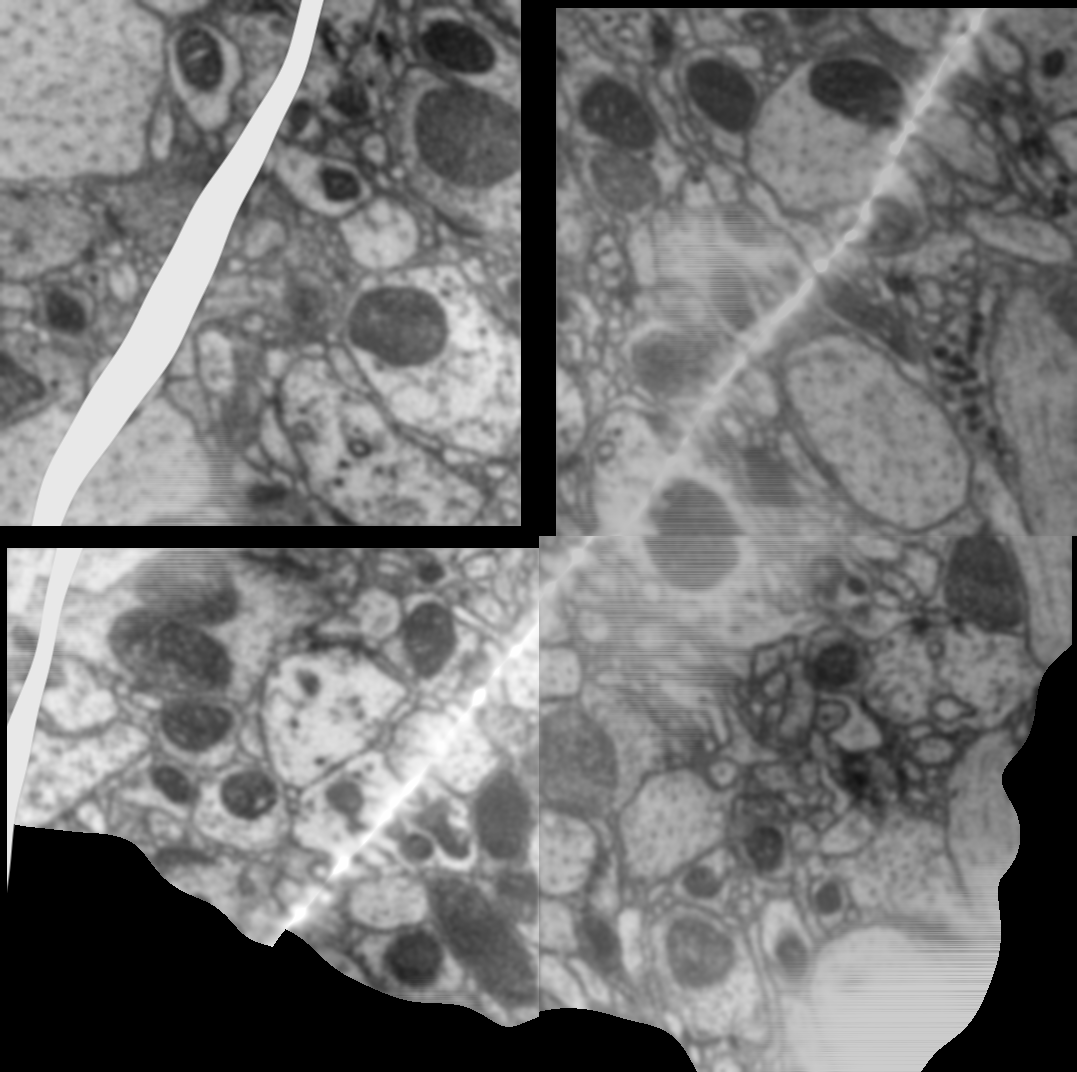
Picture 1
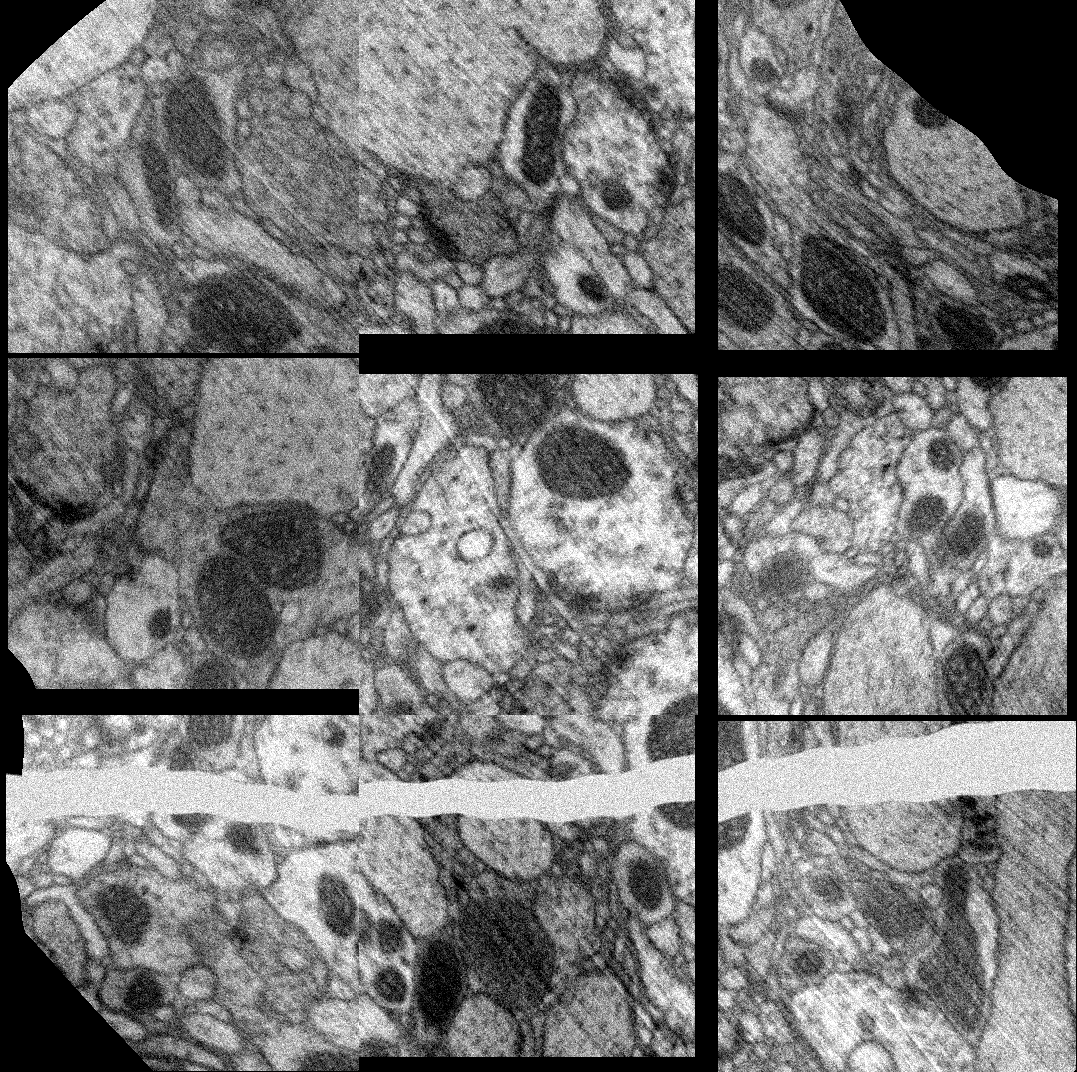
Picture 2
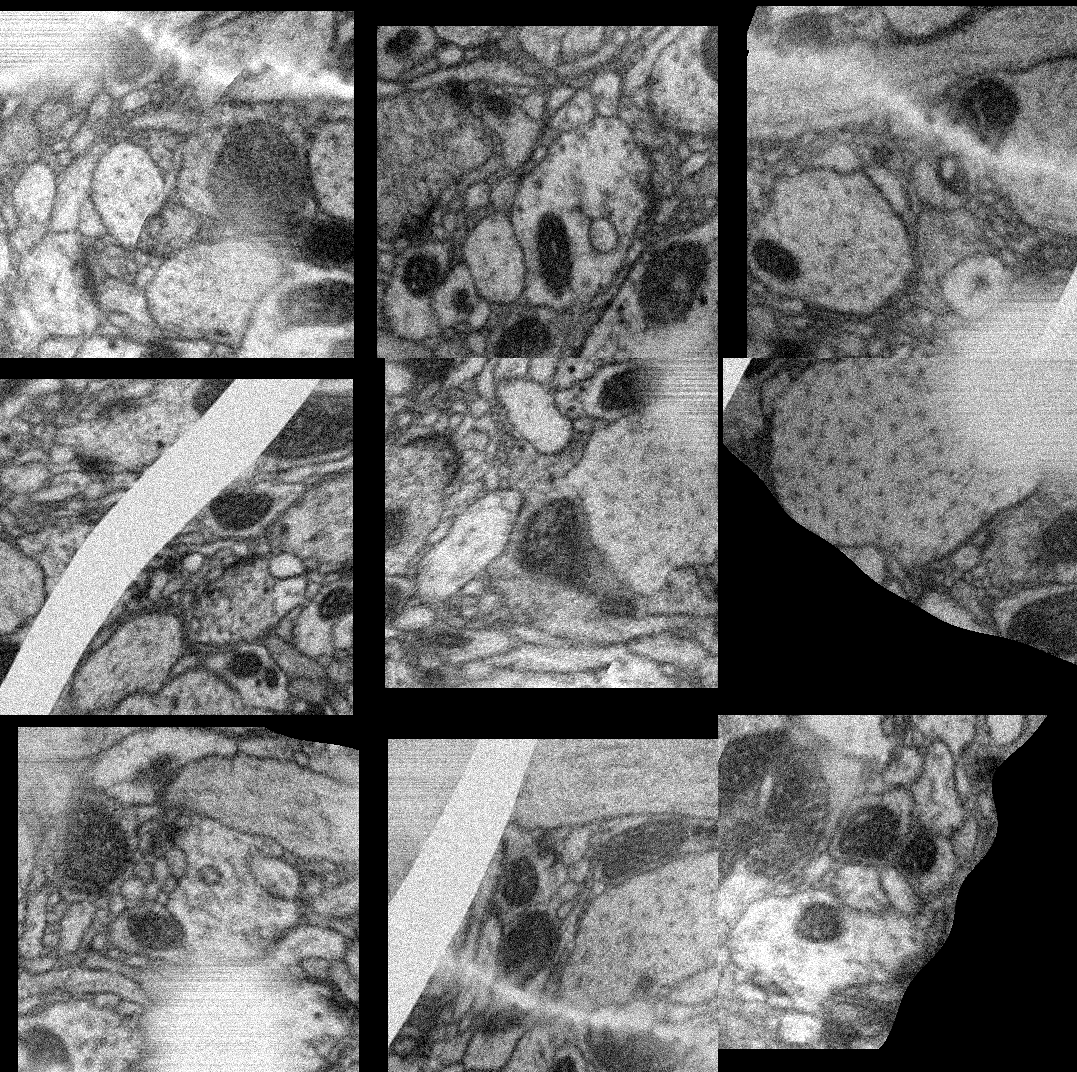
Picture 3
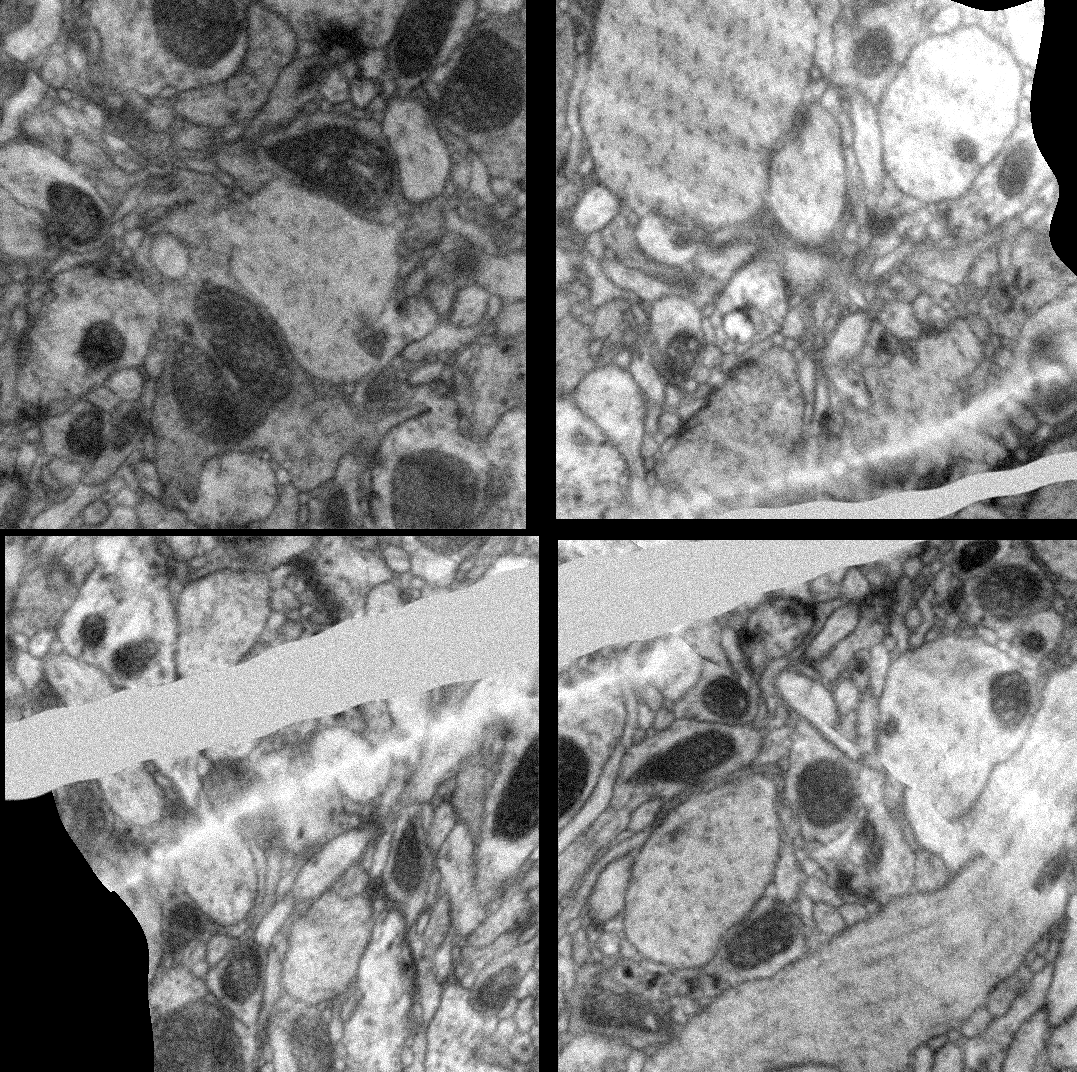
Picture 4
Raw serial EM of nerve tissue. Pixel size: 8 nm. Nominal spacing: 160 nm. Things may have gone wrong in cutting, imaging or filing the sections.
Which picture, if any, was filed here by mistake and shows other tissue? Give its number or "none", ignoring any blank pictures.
none

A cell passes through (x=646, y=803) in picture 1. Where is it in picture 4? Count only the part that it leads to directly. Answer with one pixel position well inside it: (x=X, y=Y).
(x=325, y=950)

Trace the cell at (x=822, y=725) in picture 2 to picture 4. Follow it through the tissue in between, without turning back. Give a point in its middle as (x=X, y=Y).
(x=608, y=898)

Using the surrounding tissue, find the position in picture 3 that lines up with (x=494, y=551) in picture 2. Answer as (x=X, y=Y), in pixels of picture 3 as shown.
(x=638, y=289)

